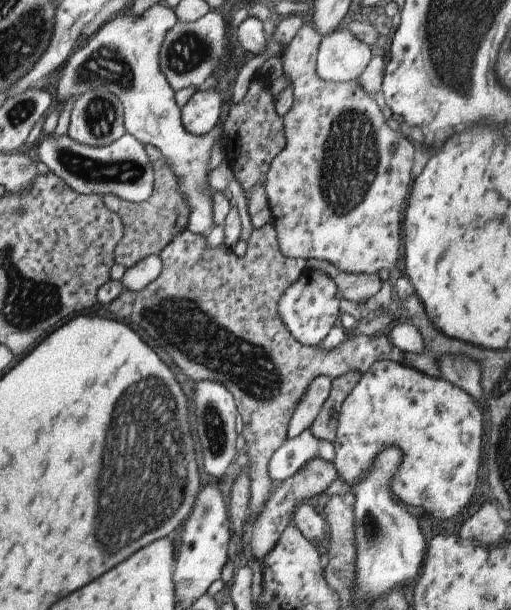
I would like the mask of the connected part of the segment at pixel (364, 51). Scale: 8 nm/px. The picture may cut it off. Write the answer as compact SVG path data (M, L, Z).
M340 26L321 40L316 72L328 82L357 80L371 58L370 46Z

